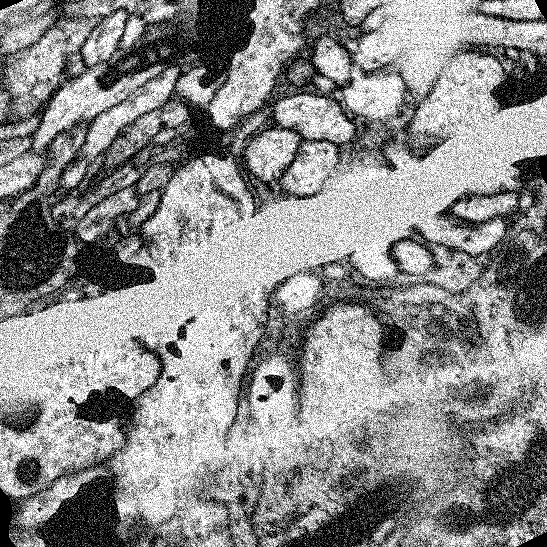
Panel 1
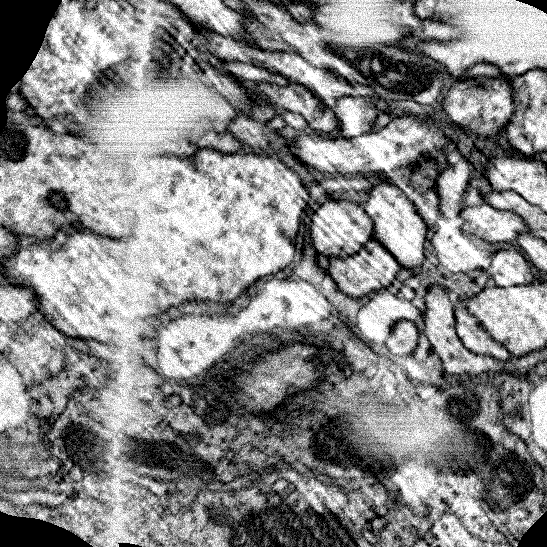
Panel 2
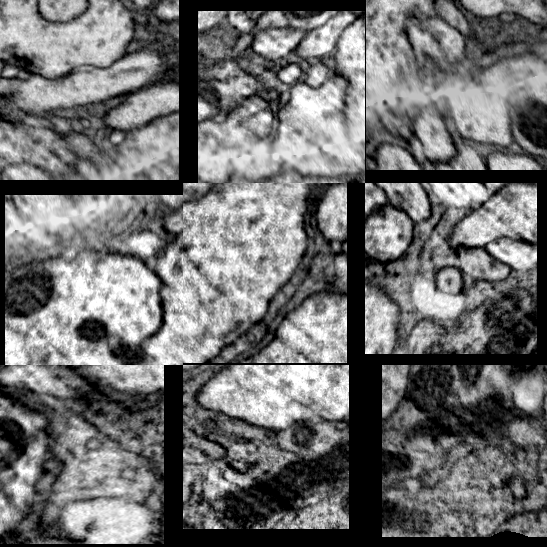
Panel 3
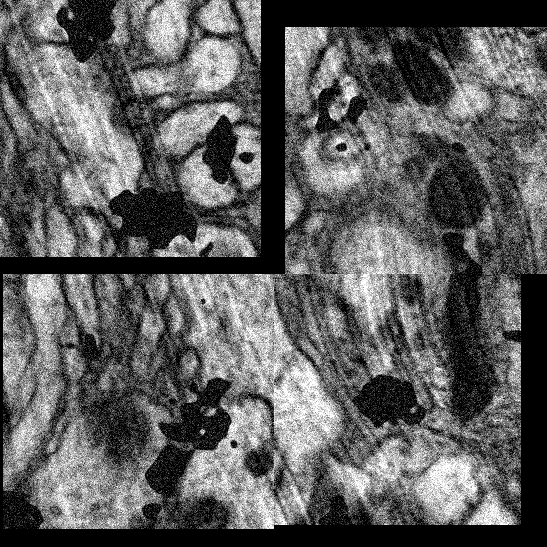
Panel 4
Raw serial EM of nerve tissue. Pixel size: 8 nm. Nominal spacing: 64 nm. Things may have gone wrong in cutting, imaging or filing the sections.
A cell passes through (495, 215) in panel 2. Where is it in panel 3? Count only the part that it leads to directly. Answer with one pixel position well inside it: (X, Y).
(479, 113)

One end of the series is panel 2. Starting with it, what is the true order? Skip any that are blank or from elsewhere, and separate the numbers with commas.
2, 1, 4, 3

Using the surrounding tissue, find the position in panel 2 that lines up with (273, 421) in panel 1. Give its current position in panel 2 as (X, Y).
(174, 359)

